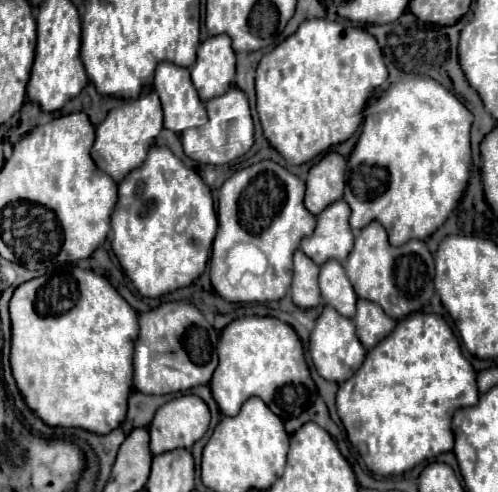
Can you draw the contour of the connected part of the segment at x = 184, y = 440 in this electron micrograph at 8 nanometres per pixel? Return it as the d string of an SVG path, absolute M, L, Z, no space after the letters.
M182 395L182 397L176 397L168 403L164 403L152 423L148 425L148 431L150 431L150 451L154 455L160 455L162 451L172 451L174 447L192 447L206 431L208 431L208 425L210 425L210 411L208 411L208 405L204 403L204 399L200 399L198 395Z

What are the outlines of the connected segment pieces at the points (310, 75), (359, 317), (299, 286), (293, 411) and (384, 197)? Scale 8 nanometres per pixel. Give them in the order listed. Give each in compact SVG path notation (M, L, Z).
M306 19L298 31L266 53L256 69L256 109L270 145L294 165L306 163L354 135L364 119L364 105L372 91L388 79L380 45L362 27L350 27L328 19Z
M358 299L358 313L354 317L354 323L356 323L358 339L362 339L362 345L366 349L382 341L396 325L396 321L388 317L378 303L368 299Z
M300 249L294 253L294 277L290 293L298 307L310 309L320 303L318 265L310 257L306 257Z
M252 315L252 317L234 319L230 325L224 327L224 331L220 335L218 359L220 359L220 363L212 375L210 389L224 415L236 415L240 411L242 403L246 399L250 399L252 395L256 395L256 397L264 399L264 403L270 407L272 413L276 413L282 421L288 421L292 417L298 417L318 397L318 391L312 381L310 369L308 369L308 363L304 357L304 347L302 347L298 333L292 329L292 325L288 325L276 317Z
M410 75L392 83L376 105L366 109L366 119L358 143L348 157L348 183L344 201L350 205L350 227L362 229L370 221L380 221L392 245L410 239L430 237L462 199L470 175L470 127L474 115L438 81L430 77Z

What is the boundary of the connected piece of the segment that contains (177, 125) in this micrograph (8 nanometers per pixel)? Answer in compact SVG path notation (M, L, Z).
M160 63L154 75L154 89L162 101L166 129L182 133L184 129L208 123L206 107L200 101L186 67Z

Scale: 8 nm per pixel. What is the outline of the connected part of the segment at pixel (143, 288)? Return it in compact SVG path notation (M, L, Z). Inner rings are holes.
M152 145L146 161L140 167L132 169L120 181L118 203L116 203L110 225L109 239L112 251L116 253L128 279L144 297L160 297L180 287L188 287L194 279L202 275L210 257L210 247L216 236L218 220L212 193L208 185L200 179L200 175L194 169L188 169L168 147ZM188 213L192 213L194 219L190 219L188 229L184 233L176 233L174 229L176 221Z

